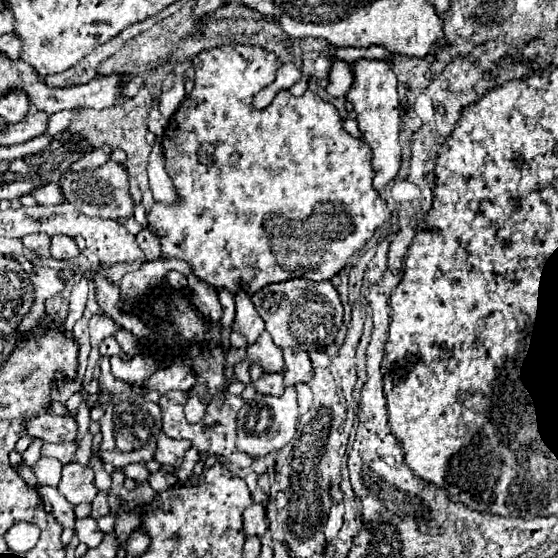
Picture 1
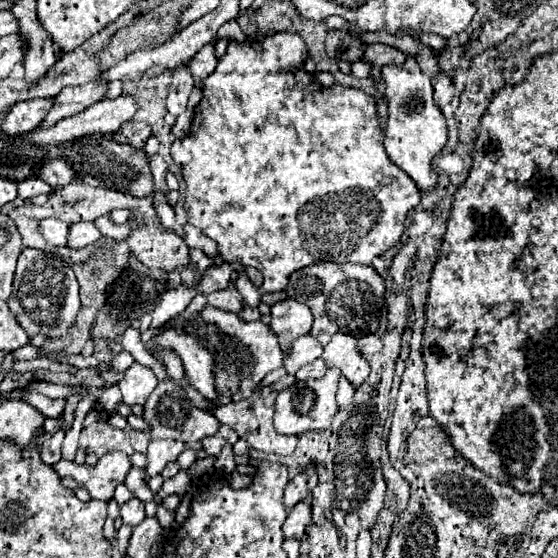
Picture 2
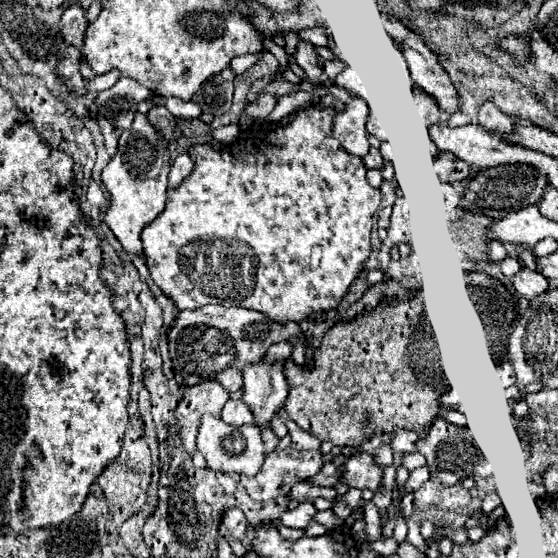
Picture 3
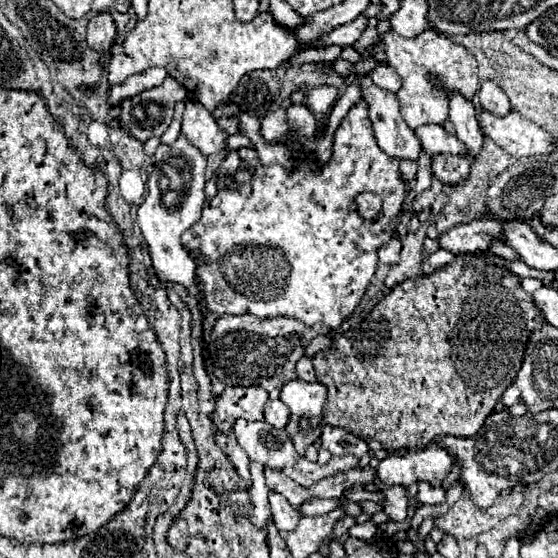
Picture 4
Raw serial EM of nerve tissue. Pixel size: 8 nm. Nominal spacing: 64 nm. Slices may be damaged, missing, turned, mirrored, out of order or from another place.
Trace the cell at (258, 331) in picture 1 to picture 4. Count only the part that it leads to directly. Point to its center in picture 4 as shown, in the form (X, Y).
(306, 399)

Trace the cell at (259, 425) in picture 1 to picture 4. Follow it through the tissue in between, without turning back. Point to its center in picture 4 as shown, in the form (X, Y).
(268, 446)

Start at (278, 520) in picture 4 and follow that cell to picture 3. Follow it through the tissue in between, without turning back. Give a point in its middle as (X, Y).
(234, 520)

